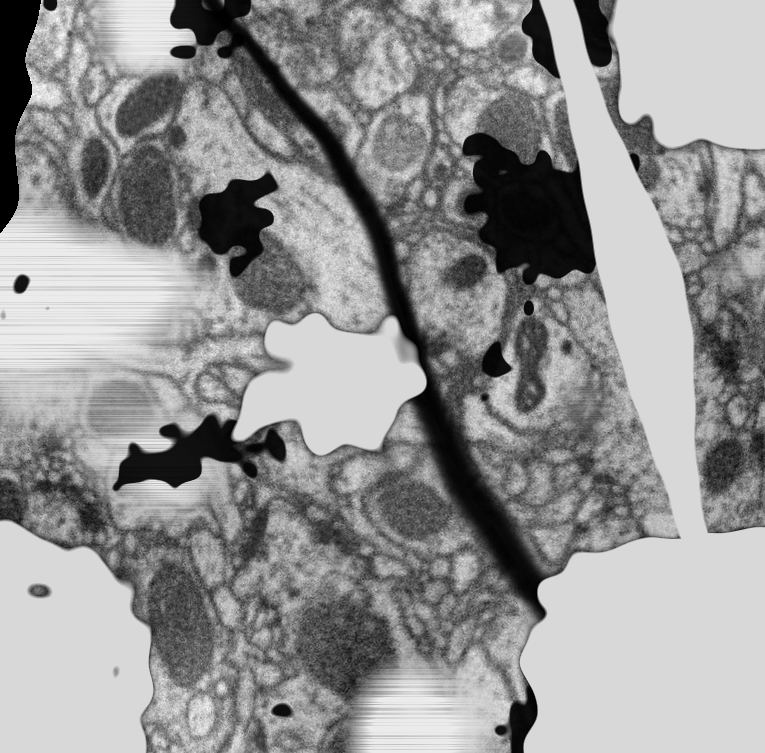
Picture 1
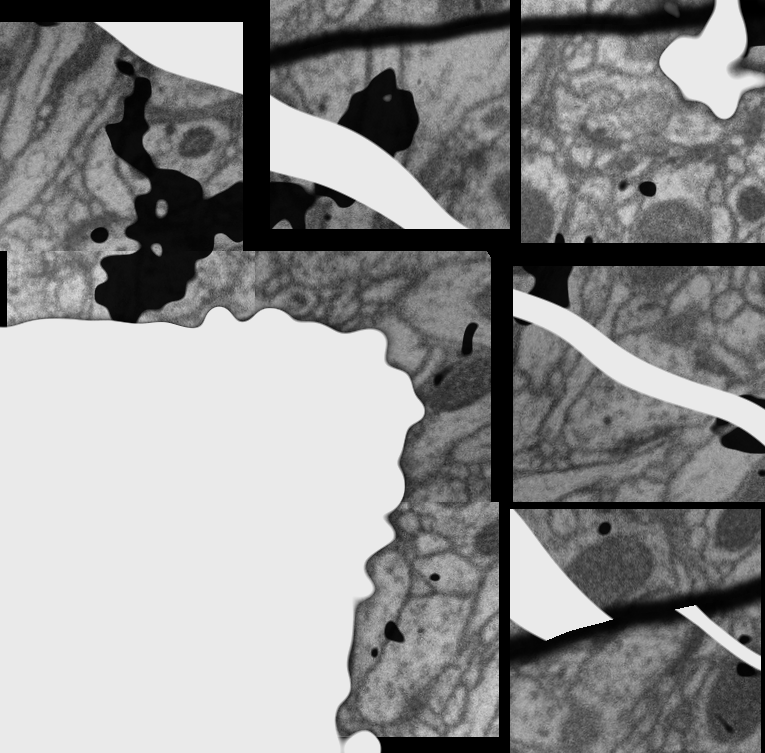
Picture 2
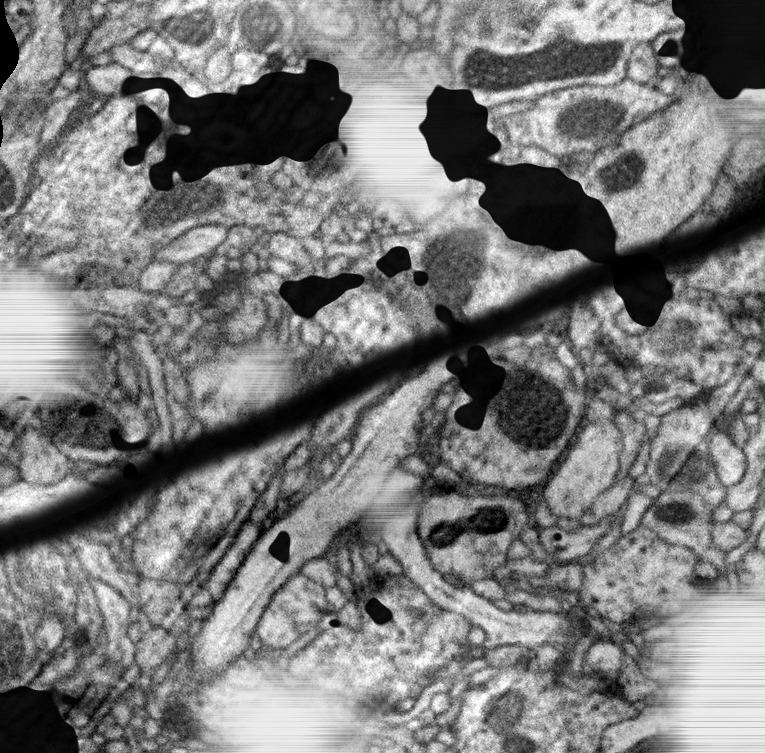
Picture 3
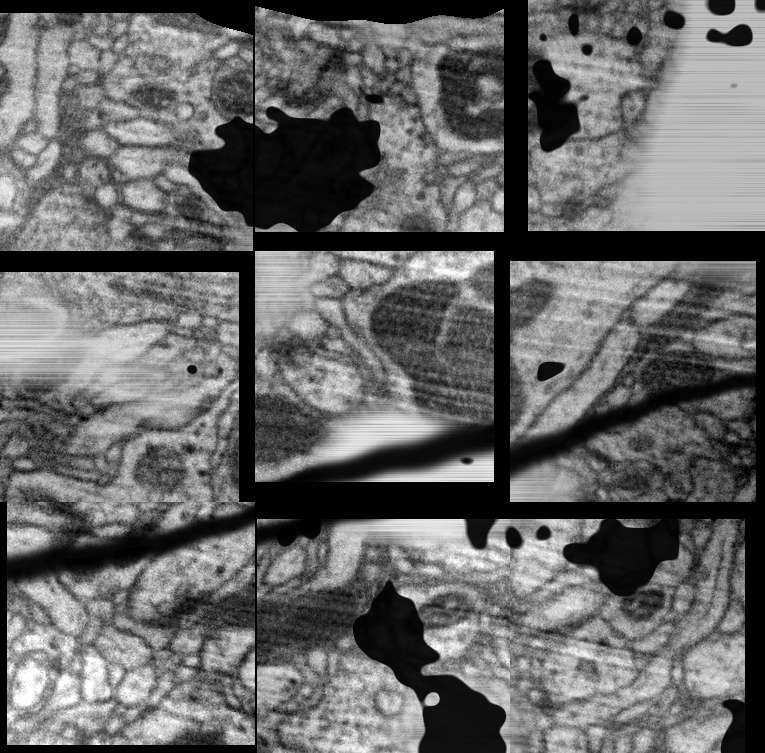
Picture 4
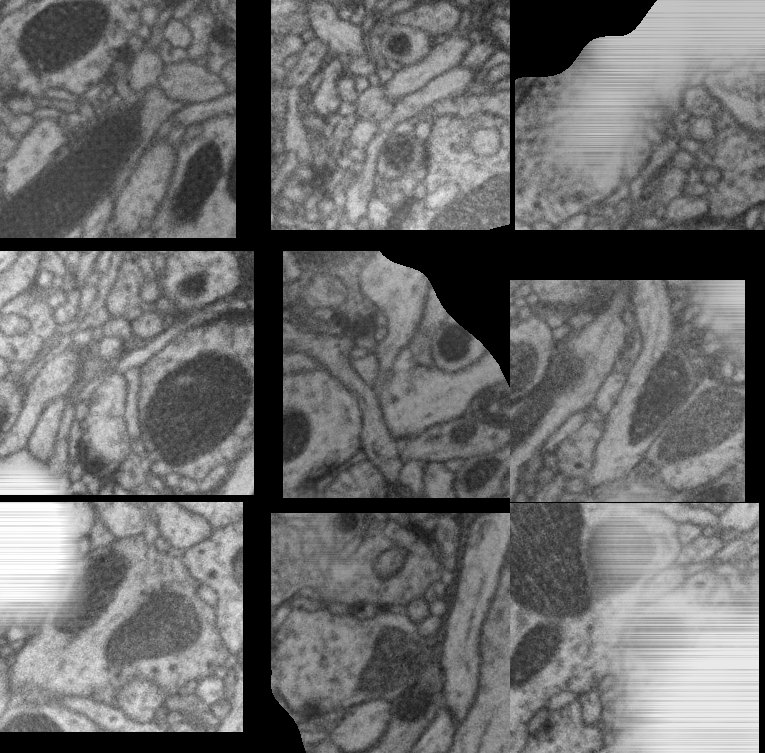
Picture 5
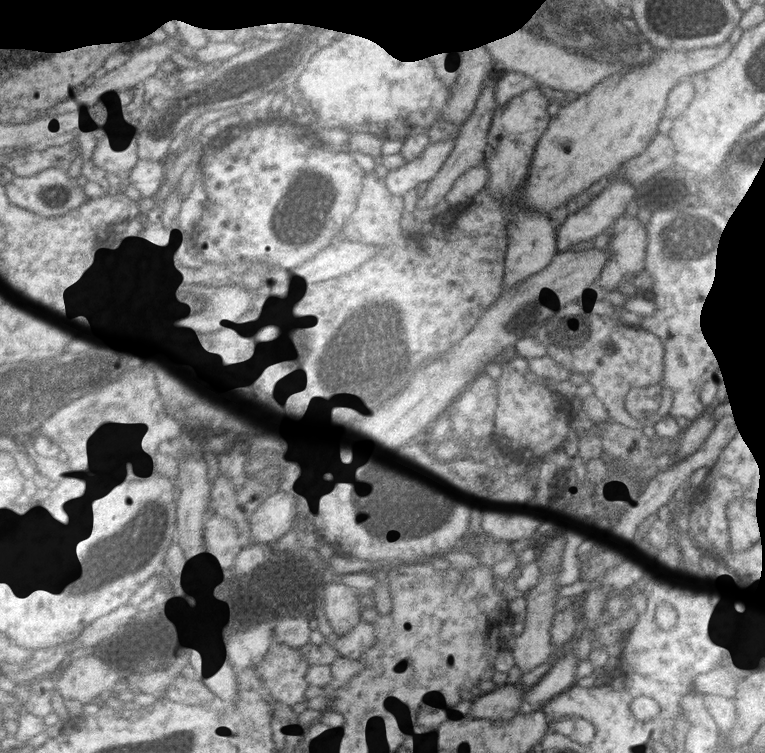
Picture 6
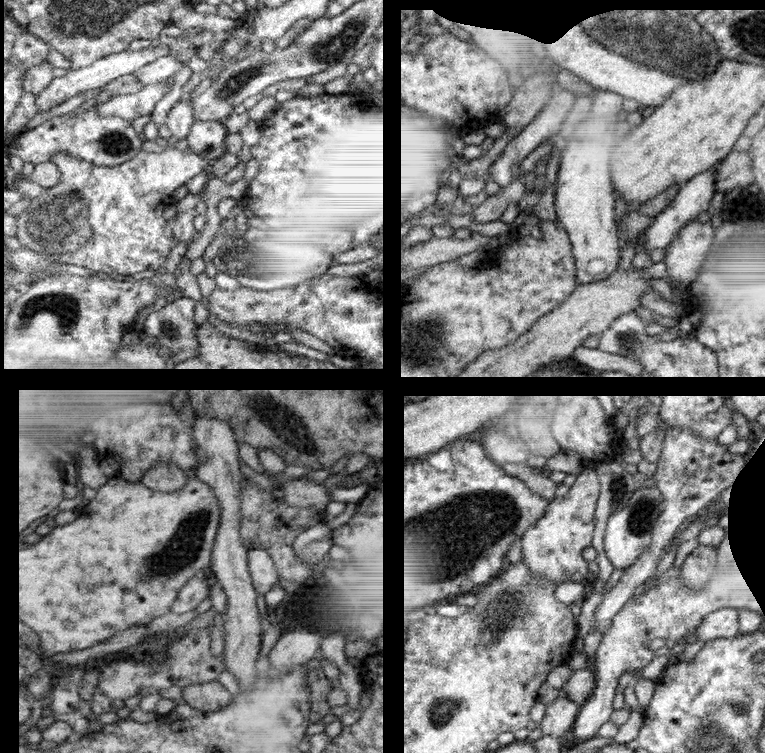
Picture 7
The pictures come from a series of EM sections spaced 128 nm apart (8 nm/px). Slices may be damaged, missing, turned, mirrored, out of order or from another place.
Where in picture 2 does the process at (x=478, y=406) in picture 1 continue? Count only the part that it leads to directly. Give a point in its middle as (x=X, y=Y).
(x=100, y=173)

